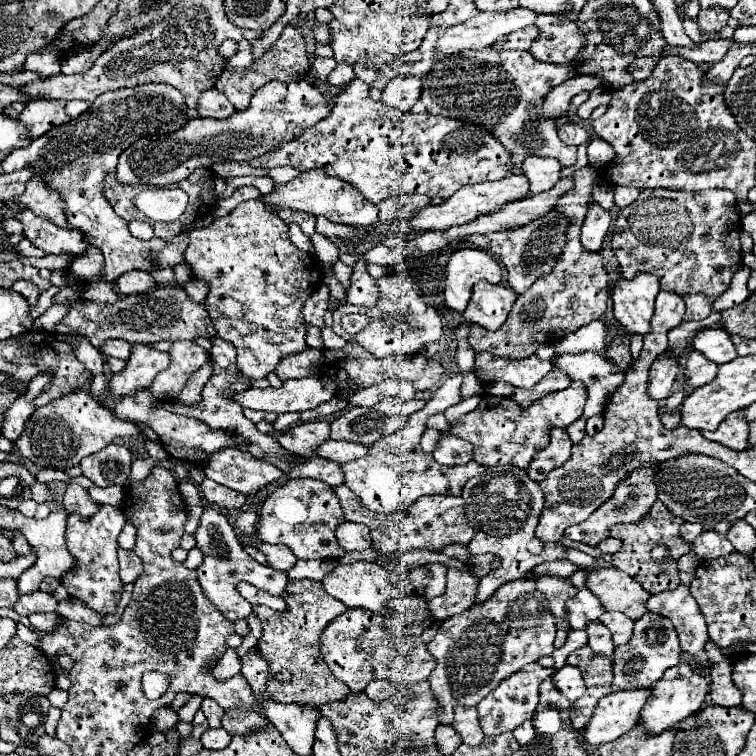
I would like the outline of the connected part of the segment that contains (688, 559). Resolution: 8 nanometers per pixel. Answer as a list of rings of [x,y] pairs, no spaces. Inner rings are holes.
[[[694,551],[685,554],[678,560],[680,583],[689,585],[694,578],[694,572],[702,563],[702,560],[695,554]]]

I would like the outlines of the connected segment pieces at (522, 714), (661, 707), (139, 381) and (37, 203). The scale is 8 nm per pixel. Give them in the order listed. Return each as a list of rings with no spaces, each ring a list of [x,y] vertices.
[[[528,664],[520,672],[512,674],[508,680],[504,680],[494,692],[490,692],[478,706],[478,720],[486,736],[498,736],[504,732],[512,732],[518,728],[522,722],[532,720],[536,712],[536,700],[538,700],[538,686],[544,678],[552,676],[556,670],[554,668],[544,668],[540,664]]]
[[[680,662],[680,664],[672,666],[672,668],[668,668],[664,672],[664,676],[654,684],[652,696],[648,698],[648,704],[644,706],[640,722],[644,722],[644,726],[646,726],[648,732],[658,734],[658,732],[662,732],[666,728],[672,728],[680,720],[692,716],[702,706],[706,694],[708,694],[706,676],[696,666]]]
[[[134,344],[126,368],[112,374],[108,380],[110,392],[114,396],[128,396],[138,388],[148,388],[156,374],[170,366],[170,354],[152,348],[150,344]]]
[[[32,178],[26,184],[26,192],[16,198],[16,204],[20,208],[32,210],[36,216],[42,216],[58,226],[68,228],[68,220],[64,220],[64,204],[60,204],[60,196],[52,192],[50,188],[44,188],[44,182],[40,178]]]

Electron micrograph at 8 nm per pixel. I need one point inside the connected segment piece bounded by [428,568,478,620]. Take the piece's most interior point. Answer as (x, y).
(461, 587)

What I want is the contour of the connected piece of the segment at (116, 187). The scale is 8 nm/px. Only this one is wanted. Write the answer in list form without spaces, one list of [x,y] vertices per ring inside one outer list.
[[[112,172],[112,176],[108,176],[108,180],[104,180],[104,196],[108,198],[108,202],[114,206],[116,214],[122,216],[124,220],[146,220],[150,222],[146,216],[138,216],[134,212],[134,186],[124,186],[124,184],[116,184],[116,176]]]

